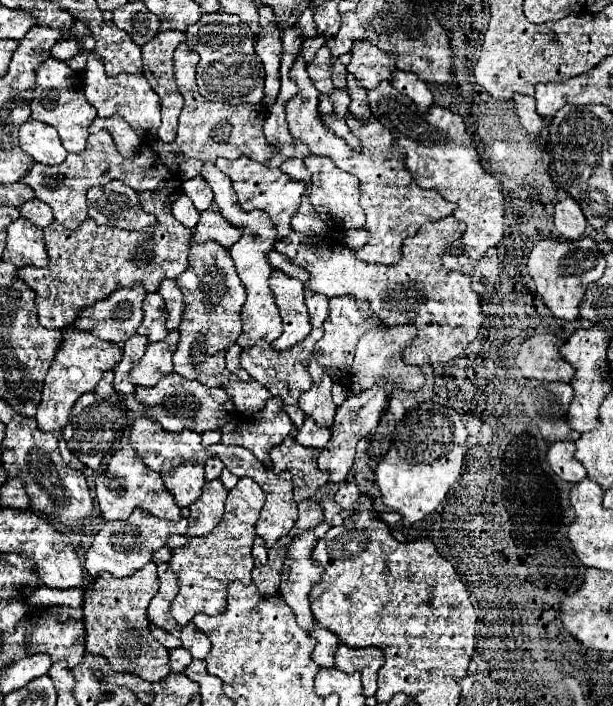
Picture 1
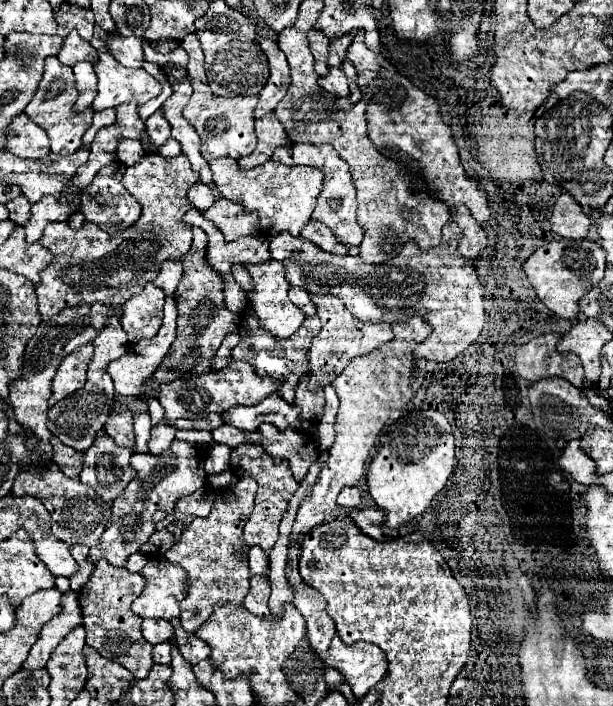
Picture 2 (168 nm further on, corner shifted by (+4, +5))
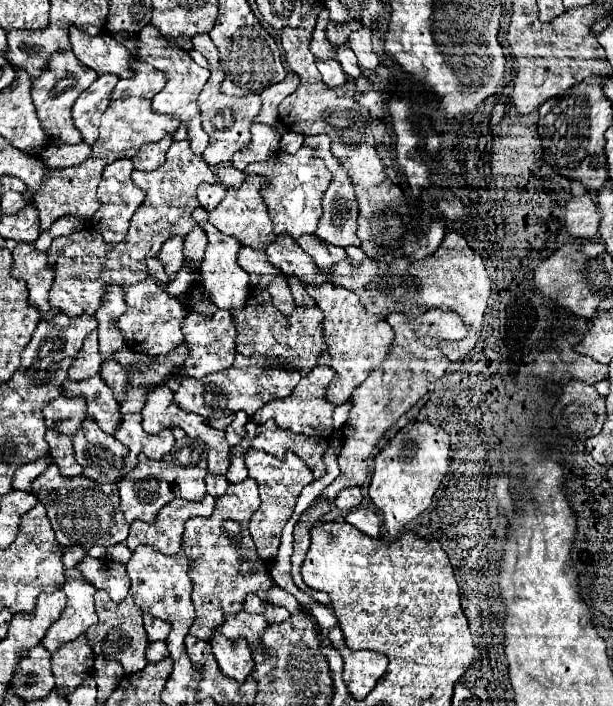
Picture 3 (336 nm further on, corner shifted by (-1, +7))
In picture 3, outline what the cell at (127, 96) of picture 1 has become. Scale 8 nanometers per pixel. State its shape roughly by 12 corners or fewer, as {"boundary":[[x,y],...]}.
{"boundary":[[133,60],[133,76],[121,78],[111,100],[153,98],[165,88],[165,74]]}

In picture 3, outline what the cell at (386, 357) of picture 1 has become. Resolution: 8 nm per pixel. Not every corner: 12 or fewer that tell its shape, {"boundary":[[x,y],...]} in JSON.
{"boundary":[[395,312],[389,356],[361,382],[343,426],[343,488],[363,486],[369,456],[463,338],[459,314]]}

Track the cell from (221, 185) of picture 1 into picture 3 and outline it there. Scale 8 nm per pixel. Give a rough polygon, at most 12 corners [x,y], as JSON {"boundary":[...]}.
{"boundary":[[151,24],[139,32],[139,60],[167,76],[153,110],[187,126],[197,156],[209,144],[197,96],[209,70],[187,50],[159,40]]}

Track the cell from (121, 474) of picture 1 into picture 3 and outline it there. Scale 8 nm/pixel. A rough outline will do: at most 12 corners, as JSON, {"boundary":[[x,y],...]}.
{"boundary":[[89,416],[73,438],[83,476],[117,484],[127,448]]}

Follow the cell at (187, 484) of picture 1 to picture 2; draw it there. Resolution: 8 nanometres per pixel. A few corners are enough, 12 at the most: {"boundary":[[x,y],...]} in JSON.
{"boundary":[[174,440],[132,454],[136,478],[88,560],[124,566],[154,534],[154,512],[206,484],[204,456]]}

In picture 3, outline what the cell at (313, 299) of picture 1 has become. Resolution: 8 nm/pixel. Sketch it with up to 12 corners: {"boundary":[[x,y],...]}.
{"boundary":[[289,278],[289,288],[297,306],[313,308],[313,298],[307,294],[301,280]]}

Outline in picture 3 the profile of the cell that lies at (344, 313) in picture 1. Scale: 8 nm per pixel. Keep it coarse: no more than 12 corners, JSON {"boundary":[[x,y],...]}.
{"boundary":[[347,288],[307,292],[325,314],[323,340],[335,406],[385,360],[387,320],[367,314]]}

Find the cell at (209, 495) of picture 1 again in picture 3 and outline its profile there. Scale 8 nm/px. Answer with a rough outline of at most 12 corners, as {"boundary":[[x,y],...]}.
{"boundary":[[175,498],[151,524],[135,520],[127,548],[153,546],[163,554],[181,550],[185,522],[211,516],[215,498]]}

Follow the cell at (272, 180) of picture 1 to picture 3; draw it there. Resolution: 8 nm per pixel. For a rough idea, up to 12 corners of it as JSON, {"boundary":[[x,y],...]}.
{"boundary":[[311,148],[277,152],[217,180],[239,188],[249,174],[261,190],[275,234],[313,234],[331,172]]}

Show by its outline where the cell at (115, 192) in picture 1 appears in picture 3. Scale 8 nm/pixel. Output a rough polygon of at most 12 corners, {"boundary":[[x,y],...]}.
{"boundary":[[131,160],[103,170],[91,218],[107,242],[125,240],[145,192],[131,182]]}

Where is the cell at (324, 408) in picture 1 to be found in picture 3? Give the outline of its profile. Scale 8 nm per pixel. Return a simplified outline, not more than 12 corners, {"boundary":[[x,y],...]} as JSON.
{"boundary":[[315,366],[287,398],[255,422],[329,438],[335,408],[325,400],[329,366]]}

